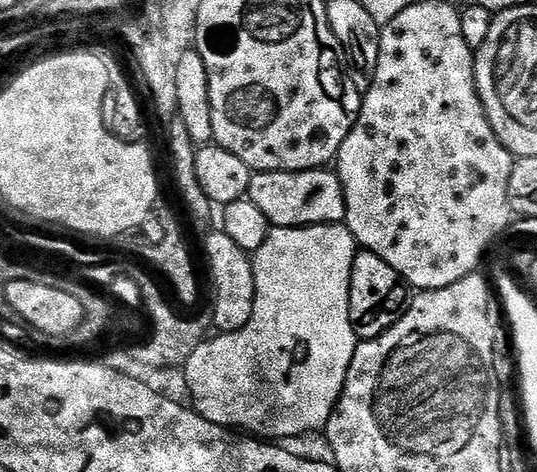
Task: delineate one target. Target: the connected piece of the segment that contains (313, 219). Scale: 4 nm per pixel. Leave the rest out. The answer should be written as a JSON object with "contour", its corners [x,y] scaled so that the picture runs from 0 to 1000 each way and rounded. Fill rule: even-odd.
{"contour":[[[609,354],[579,356],[561,364],[471,364],[466,377],[460,422],[469,424],[473,436],[480,436],[480,445],[488,445],[488,453],[495,453],[499,472],[507,483],[583,483],[587,475],[641,475],[641,456],[646,445],[644,411],[633,375],[626,371],[624,362],[613,360]]]}

